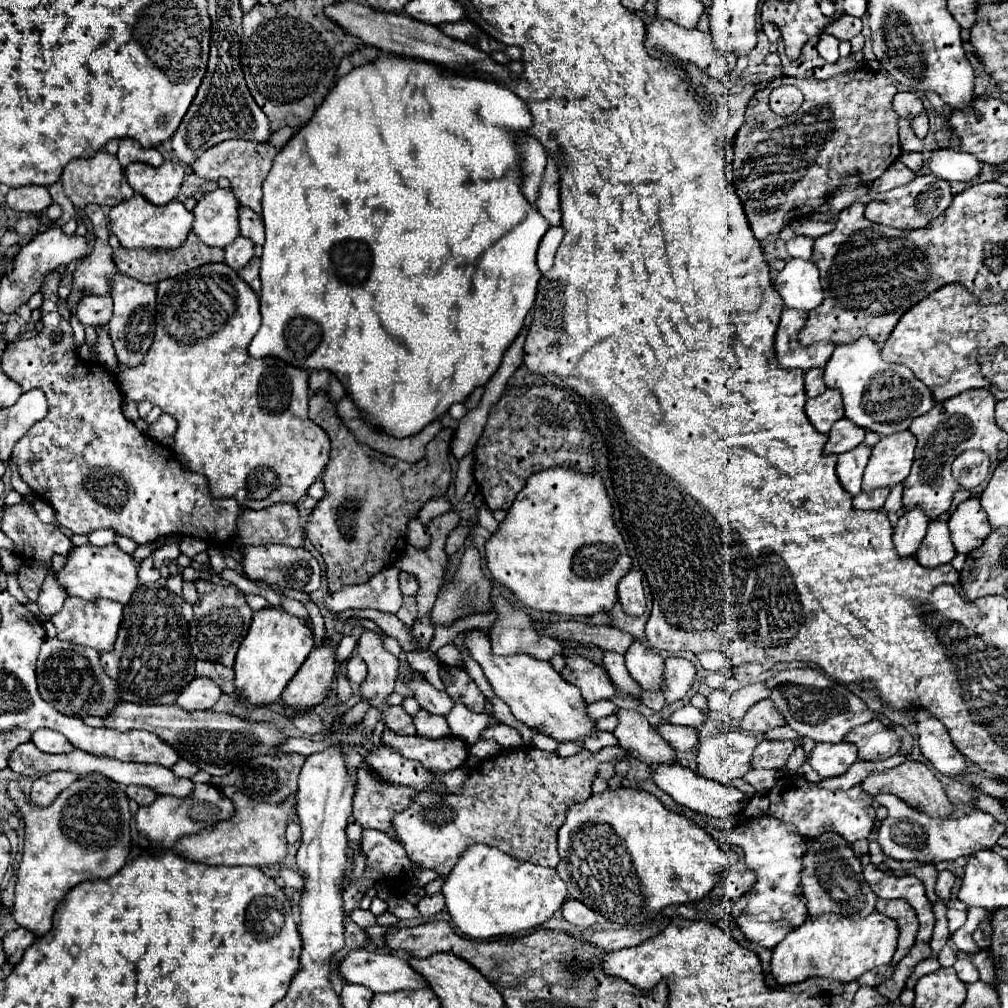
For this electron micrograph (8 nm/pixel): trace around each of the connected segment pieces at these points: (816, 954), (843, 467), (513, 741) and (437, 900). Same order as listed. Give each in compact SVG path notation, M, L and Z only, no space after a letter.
M872 913L866 919L854 923L852 919L838 919L836 915L822 915L814 921L806 921L802 927L790 931L786 939L774 949L772 975L778 985L802 983L810 977L834 977L836 981L850 983L862 973L888 965L896 951L898 927L886 915Z
M862 445L862 447L856 447L854 451L850 453L842 453L838 457L838 465L836 465L836 475L842 483L842 487L852 495L856 497L862 489L862 473L864 473L864 467L868 463L868 457L870 457L870 447Z
M496 723L496 725L490 725L488 729L484 729L480 733L482 739L494 739L496 743L500 743L504 749L516 749L518 745L522 745L522 737L516 729L510 729L510 727L504 727L502 723Z
M436 893L436 895L426 895L422 897L420 905L418 905L418 911L424 915L424 917L430 917L430 915L436 915L444 909L444 895L442 893Z

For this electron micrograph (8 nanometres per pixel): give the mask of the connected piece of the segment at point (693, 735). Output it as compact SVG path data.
M664 723L658 727L658 733L668 741L676 751L690 751L698 743L698 731L694 727Z

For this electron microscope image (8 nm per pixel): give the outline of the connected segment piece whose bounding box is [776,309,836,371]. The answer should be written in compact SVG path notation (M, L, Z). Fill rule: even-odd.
M784 309L782 319L778 325L776 333L776 357L778 363L784 369L814 369L814 367L824 367L836 349L834 343L812 343L812 345L802 345L798 341L800 329L806 325L808 311L798 311L798 309Z

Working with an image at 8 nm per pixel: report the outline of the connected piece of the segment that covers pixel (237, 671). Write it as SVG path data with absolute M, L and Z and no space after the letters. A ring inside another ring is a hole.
M262 609L254 613L250 631L242 641L234 661L234 689L244 705L262 707L280 701L288 681L296 675L314 647L312 629L304 619L298 619L284 609Z

